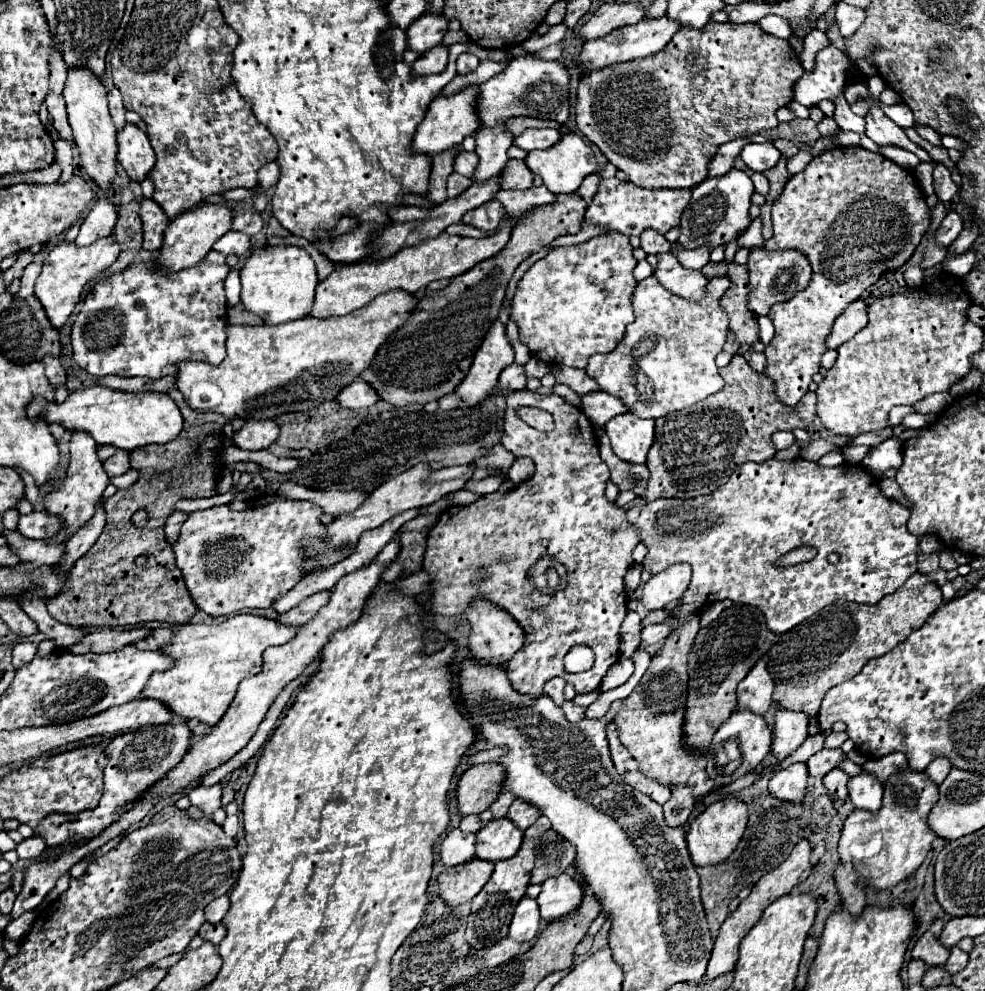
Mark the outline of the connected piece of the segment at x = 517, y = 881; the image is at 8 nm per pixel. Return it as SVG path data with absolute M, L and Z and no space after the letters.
M541 816L531 828L525 830L523 844L521 844L519 852L511 860L495 862L495 872L493 872L491 880L483 886L483 890L471 902L471 914L467 918L467 930L465 930L465 940L467 940L469 948L483 950L483 948L489 948L489 946L497 944L499 940L503 940L507 936L509 924L511 924L511 916L513 916L519 900L525 896L525 890L529 886L529 876L531 876L533 862L535 862L533 848L537 844L539 836L544 834L549 828L551 828L550 821L545 816Z

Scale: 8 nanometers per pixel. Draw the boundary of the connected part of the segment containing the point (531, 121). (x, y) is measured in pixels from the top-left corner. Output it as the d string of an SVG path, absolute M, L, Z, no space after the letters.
M511 118L511 120L507 120L505 122L505 126L513 132L513 136L519 136L523 130L527 130L527 128L545 128L545 126L549 126L549 128L561 128L561 124L559 122L551 122L551 120L541 120L541 118Z

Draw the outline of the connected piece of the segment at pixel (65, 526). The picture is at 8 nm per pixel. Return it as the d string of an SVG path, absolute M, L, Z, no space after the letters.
M75 432L71 436L69 446L71 446L71 462L69 462L65 480L59 484L59 488L55 492L51 492L43 498L45 512L61 518L61 528L55 534L57 544L63 544L65 540L69 540L83 524L87 524L87 520L91 520L91 516L95 514L95 506L101 500L101 494L103 494L105 486L109 484L109 476L101 464L101 460L97 458L97 444L87 432Z

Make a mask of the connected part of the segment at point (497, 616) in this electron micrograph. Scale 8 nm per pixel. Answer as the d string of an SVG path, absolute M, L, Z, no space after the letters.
M479 600L475 604L471 604L471 608L467 608L467 620L471 622L471 636L469 636L469 648L475 656L475 660L479 660L479 664L503 664L507 666L507 662L511 660L511 656L523 646L523 628L501 608L493 606L487 600Z

